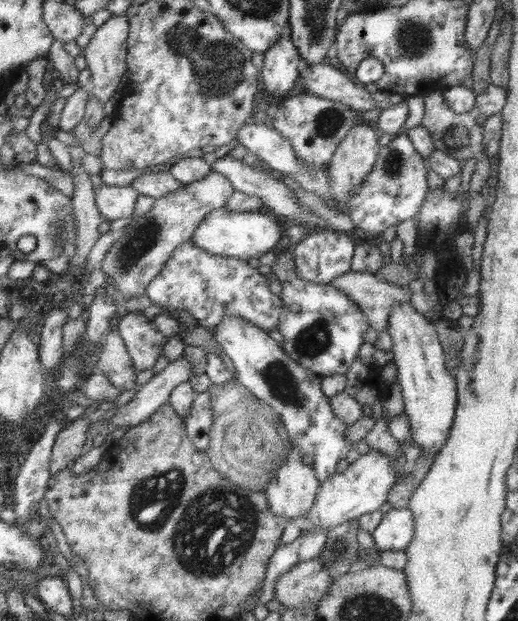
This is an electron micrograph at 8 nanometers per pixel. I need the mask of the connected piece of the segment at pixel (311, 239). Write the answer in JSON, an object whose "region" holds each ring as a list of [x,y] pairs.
{"region":[[[323,229],[310,232],[294,251],[301,278],[329,285],[332,280],[352,271],[356,245],[348,232]]]}

